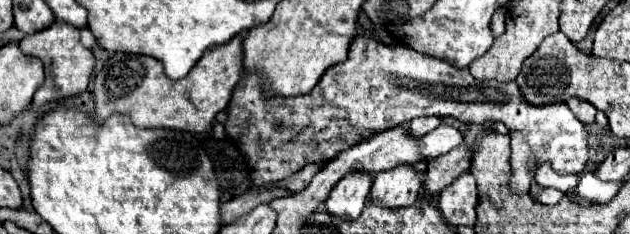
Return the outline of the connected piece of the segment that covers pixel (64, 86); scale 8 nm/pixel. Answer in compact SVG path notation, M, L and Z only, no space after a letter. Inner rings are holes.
M55 20L49 28L25 36L25 38L19 42L19 48L21 48L25 54L29 54L29 56L39 58L39 60L43 62L43 66L45 66L45 82L43 82L41 88L35 92L33 104L39 104L39 106L41 106L41 104L47 104L47 102L61 100L61 98L65 98L65 96L81 94L81 92L89 86L91 74L93 74L93 68L95 68L95 56L93 56L91 50L87 50L87 48L81 44L79 28L75 28L75 26L67 24L67 22Z

